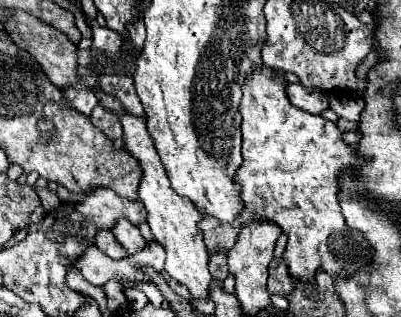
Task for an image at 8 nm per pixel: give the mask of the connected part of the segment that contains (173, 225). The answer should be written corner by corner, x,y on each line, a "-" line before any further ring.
122,115
120,123
124,127
122,139
126,143
126,151
130,151
140,161
140,167
142,167
142,183
140,183
138,195
148,211
150,231
154,233
156,241
166,249
164,271
178,283
186,285
194,301
208,301
212,275
208,271
208,249
202,239
202,231
198,229
198,221
202,219
202,213
194,207
194,203
190,203
188,199
172,191
166,169
160,163
160,157
152,143
152,137
148,137
146,121
134,115

